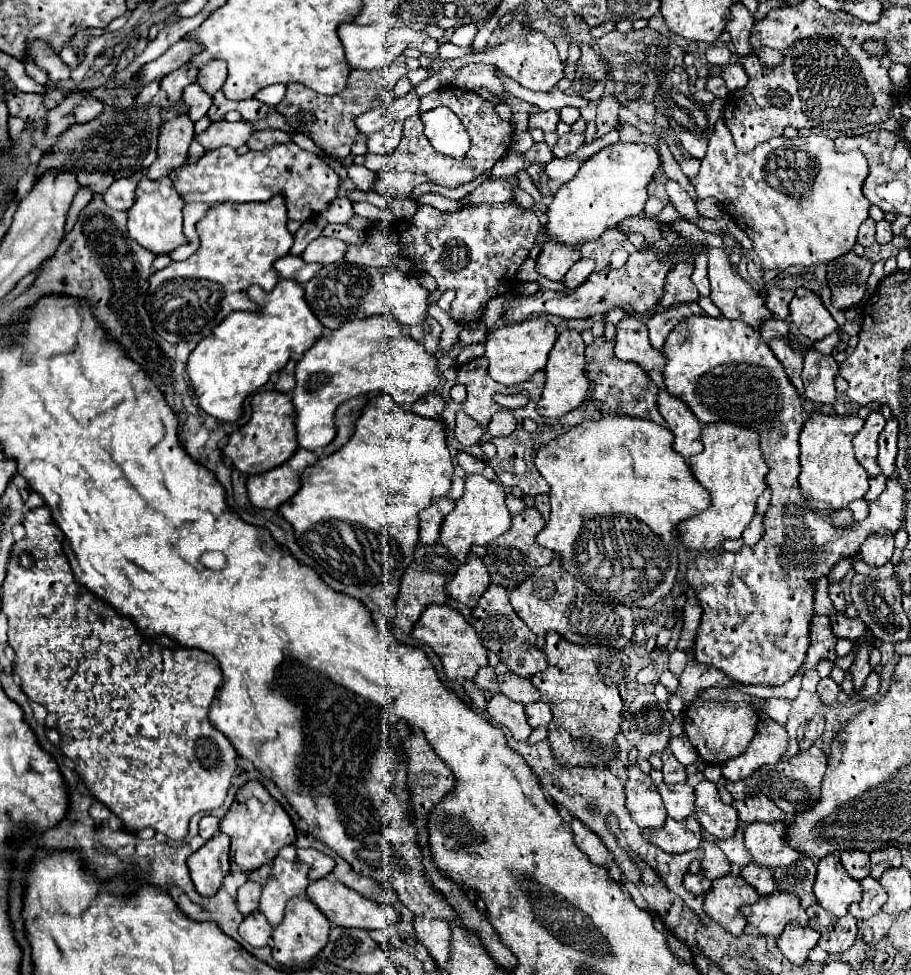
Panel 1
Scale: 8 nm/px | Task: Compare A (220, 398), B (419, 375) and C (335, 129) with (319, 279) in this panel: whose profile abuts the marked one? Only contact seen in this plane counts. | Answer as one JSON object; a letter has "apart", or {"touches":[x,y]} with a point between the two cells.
{"A":{"touches":[312,310]},"B":{"touches":[364,318]},"C":"apart"}

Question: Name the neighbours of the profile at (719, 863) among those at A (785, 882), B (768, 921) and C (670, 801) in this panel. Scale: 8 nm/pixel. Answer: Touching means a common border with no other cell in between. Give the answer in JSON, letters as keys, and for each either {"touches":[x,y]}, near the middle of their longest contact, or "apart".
{"A":"apart","B":"apart","C":"apart"}

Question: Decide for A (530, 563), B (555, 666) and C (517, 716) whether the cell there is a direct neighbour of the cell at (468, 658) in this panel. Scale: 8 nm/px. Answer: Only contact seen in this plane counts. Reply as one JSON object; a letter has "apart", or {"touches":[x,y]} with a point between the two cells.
{"A":"apart","B":"apart","C":"apart"}

